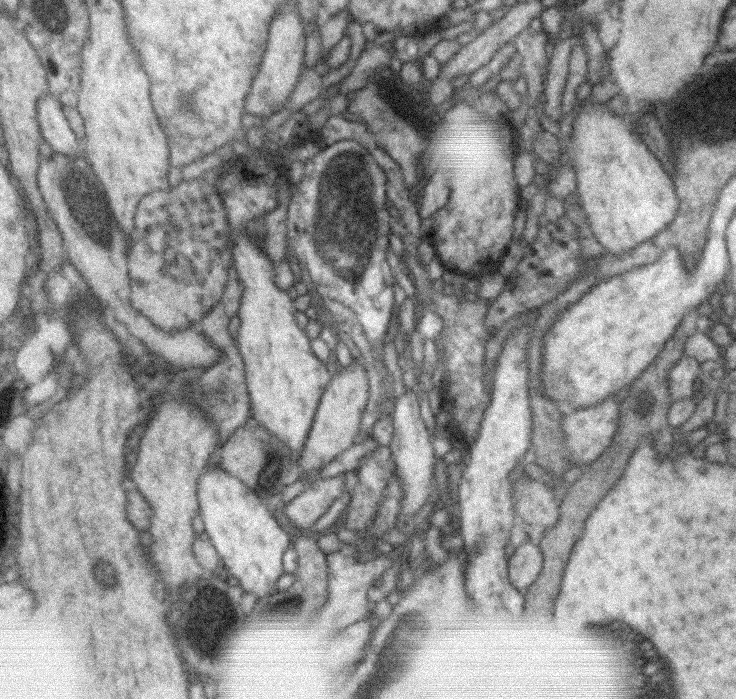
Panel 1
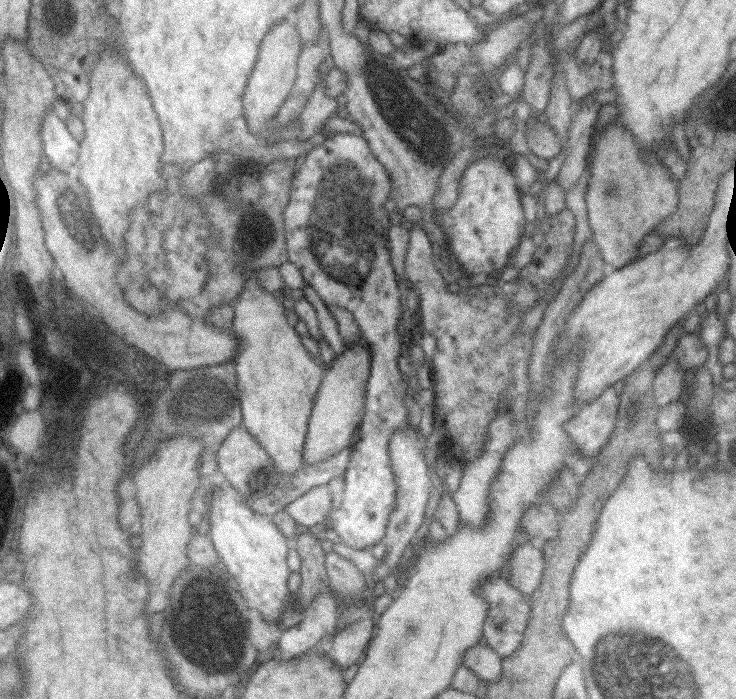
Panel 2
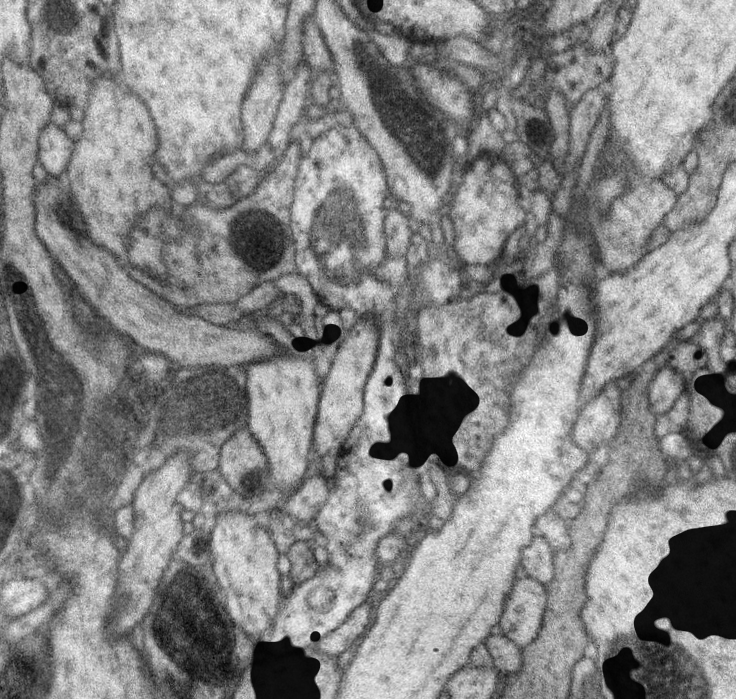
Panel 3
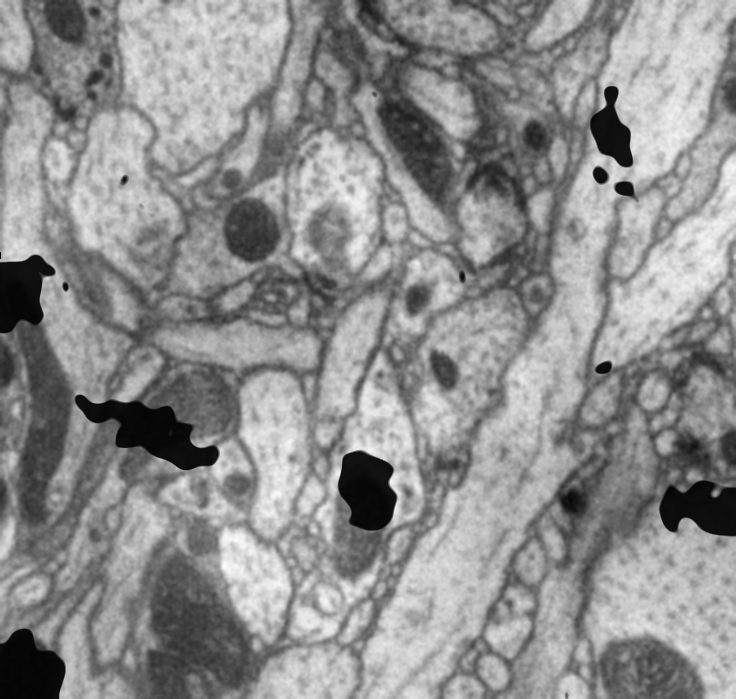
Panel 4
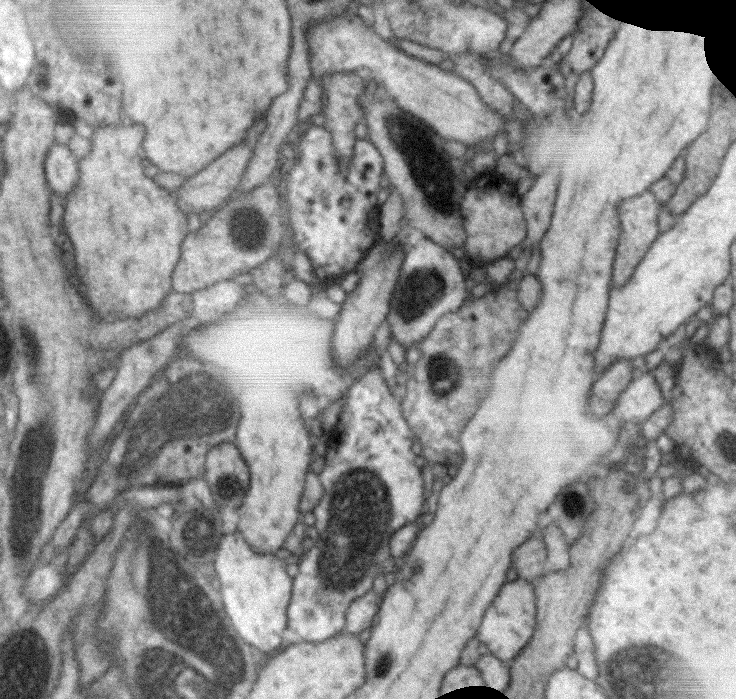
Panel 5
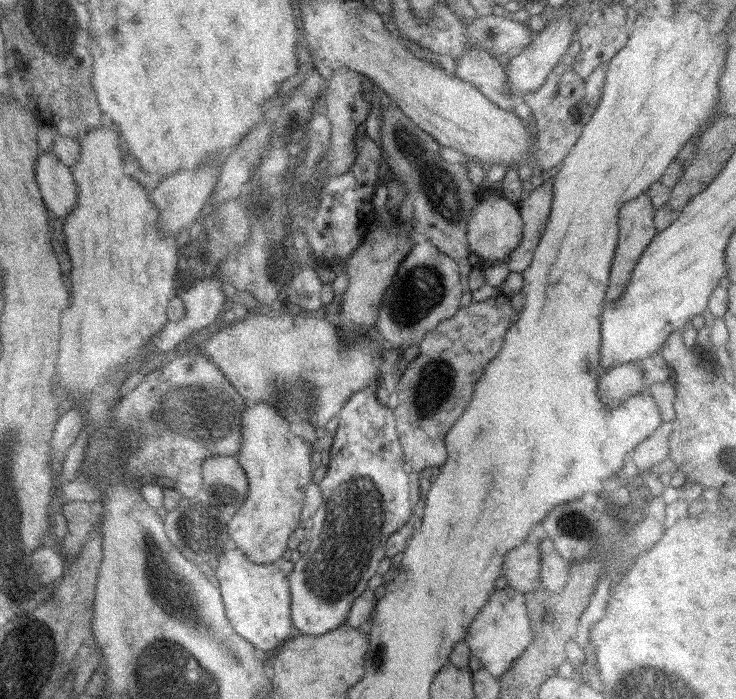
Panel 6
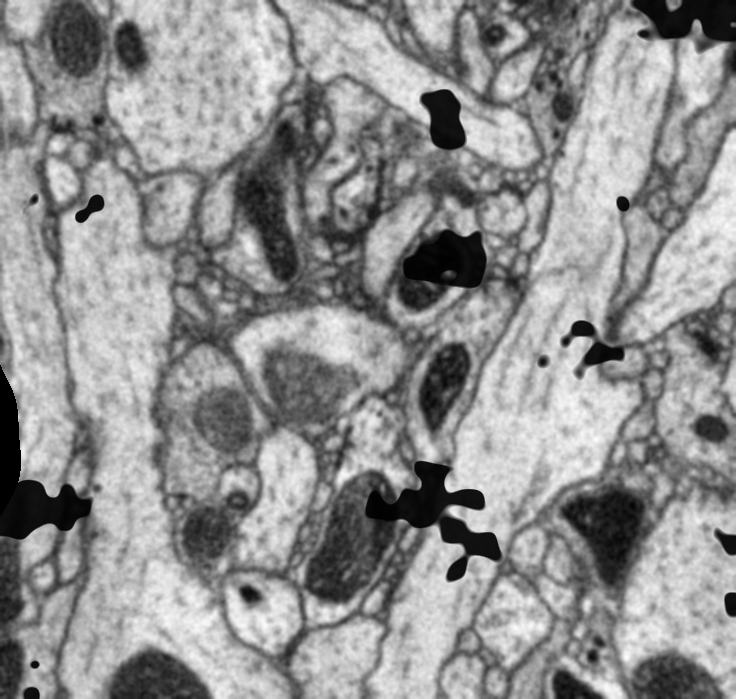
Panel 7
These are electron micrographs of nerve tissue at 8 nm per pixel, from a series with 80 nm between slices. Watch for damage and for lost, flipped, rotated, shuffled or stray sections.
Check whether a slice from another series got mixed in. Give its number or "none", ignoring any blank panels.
none

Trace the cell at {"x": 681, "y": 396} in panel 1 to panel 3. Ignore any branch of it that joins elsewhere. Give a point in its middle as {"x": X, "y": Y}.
{"x": 663, "y": 392}

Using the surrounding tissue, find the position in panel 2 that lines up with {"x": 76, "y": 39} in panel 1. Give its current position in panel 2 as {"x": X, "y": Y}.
{"x": 83, "y": 40}

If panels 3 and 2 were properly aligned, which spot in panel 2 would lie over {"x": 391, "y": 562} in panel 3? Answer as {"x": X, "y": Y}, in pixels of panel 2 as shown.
{"x": 390, "y": 567}

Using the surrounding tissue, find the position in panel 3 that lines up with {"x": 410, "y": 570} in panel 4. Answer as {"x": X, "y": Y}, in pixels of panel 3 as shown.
{"x": 413, "y": 564}

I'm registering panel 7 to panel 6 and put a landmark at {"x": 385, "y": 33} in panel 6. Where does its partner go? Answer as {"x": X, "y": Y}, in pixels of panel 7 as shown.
{"x": 387, "y": 42}

